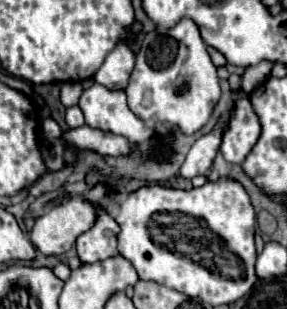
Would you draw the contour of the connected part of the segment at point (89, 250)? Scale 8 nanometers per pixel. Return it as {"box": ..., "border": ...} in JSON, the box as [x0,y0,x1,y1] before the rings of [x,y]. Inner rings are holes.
{"box":[78,211,118,265],"border":[[[98,211],[98,219],[94,227],[78,237],[78,257],[82,265],[90,265],[102,259],[108,259],[116,255],[116,235],[118,235],[118,225],[116,221],[106,215],[104,211]]]}

